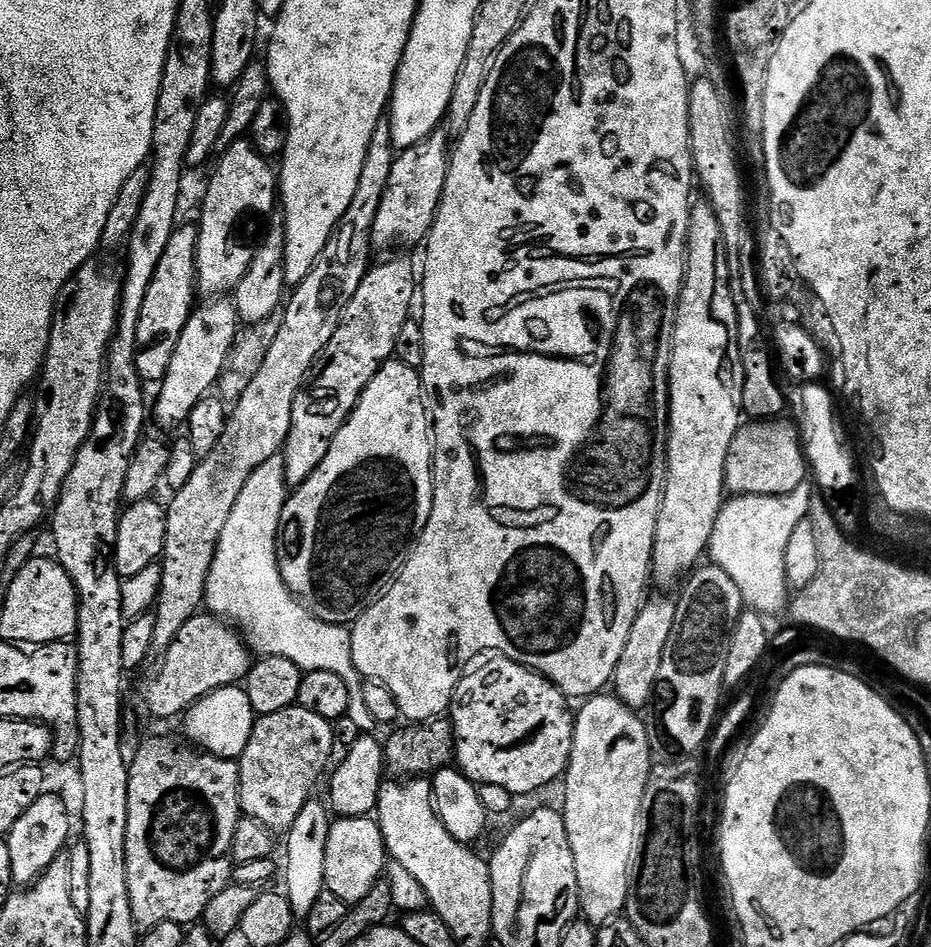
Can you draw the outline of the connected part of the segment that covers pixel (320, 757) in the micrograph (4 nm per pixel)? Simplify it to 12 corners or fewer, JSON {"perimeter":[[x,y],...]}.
{"perimeter":[[293,706],[253,723],[240,811],[297,827],[333,721]]}

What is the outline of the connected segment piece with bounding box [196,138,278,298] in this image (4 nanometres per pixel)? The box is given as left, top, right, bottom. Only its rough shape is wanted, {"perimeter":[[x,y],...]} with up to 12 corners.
{"perimeter":[[245,138],[219,157],[200,212],[196,287],[224,298],[250,270],[248,208],[278,204],[269,157]]}

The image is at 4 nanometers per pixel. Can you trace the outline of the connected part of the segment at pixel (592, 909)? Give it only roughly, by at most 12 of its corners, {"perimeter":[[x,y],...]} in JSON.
{"perimeter":[[615,695],[574,716],[562,811],[580,912],[628,903],[654,757]]}

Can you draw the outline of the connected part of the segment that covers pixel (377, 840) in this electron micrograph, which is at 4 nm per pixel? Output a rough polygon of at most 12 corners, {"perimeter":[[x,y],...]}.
{"perimeter":[[367,816],[327,825],[324,886],[349,906],[386,872],[382,830]]}

